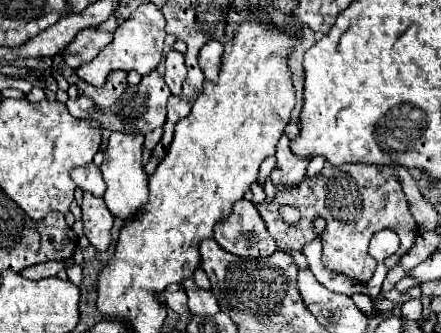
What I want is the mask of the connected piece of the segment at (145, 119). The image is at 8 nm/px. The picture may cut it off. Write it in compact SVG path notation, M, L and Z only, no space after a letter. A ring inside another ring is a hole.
M157 70L143 76L137 86L131 86L121 94L121 98L109 108L103 110L107 116L117 114L121 118L119 130L141 130L151 132L155 126L165 122L165 104L169 98L169 88L159 76Z

